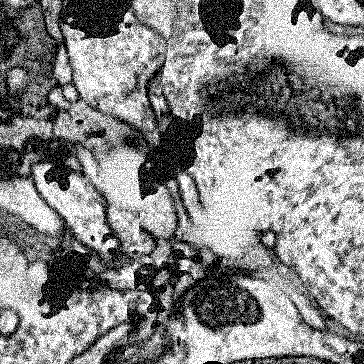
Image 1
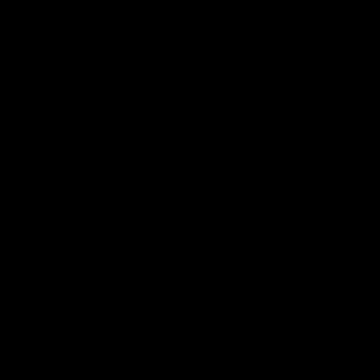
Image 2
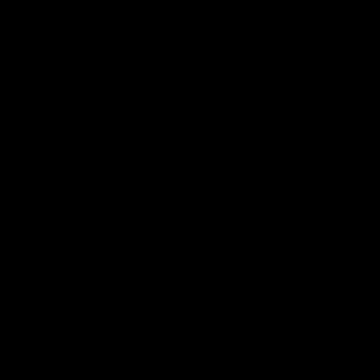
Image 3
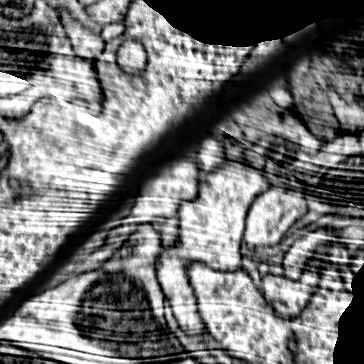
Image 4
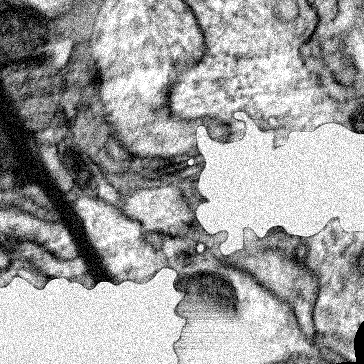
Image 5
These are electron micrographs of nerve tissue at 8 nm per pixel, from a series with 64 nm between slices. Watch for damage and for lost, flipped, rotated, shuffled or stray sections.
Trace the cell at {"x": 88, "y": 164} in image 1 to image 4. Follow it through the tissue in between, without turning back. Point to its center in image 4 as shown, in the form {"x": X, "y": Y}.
{"x": 210, "y": 151}

